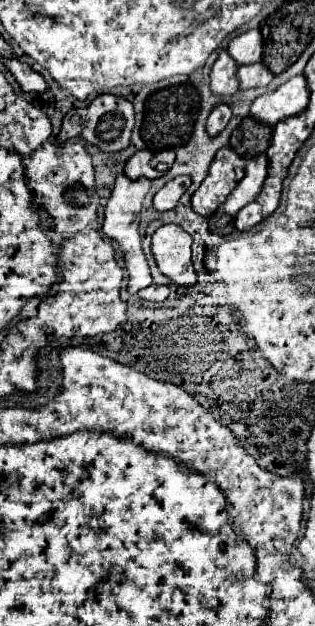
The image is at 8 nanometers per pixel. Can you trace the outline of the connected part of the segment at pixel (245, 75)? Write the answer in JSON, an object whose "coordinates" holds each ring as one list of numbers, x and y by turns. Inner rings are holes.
{"coordinates":[[262,63,238,67,238,83,240,83,242,91,254,89,254,87,266,87,272,81,272,77,274,75]]}

